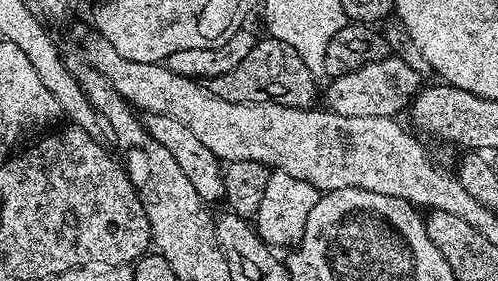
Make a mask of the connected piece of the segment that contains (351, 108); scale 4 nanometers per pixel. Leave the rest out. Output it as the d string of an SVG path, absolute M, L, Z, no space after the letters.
M396 55L383 57L377 63L365 63L349 75L330 78L327 85L326 108L346 117L394 117L406 110L421 88L421 78L413 67Z

